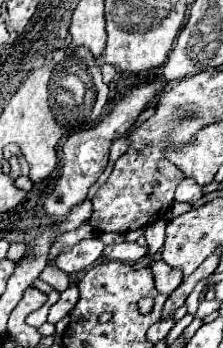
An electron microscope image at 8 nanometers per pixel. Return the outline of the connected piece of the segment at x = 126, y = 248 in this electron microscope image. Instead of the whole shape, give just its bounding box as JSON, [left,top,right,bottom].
[103,243,147,263]

